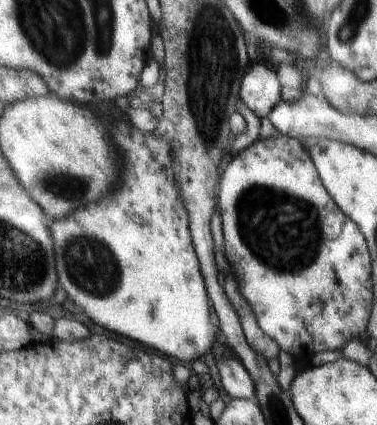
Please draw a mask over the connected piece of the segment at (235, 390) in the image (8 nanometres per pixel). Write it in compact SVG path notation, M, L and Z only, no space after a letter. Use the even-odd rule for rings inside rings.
M229 352L216 365L219 370L221 385L229 397L247 398L257 402L254 381L239 358Z

